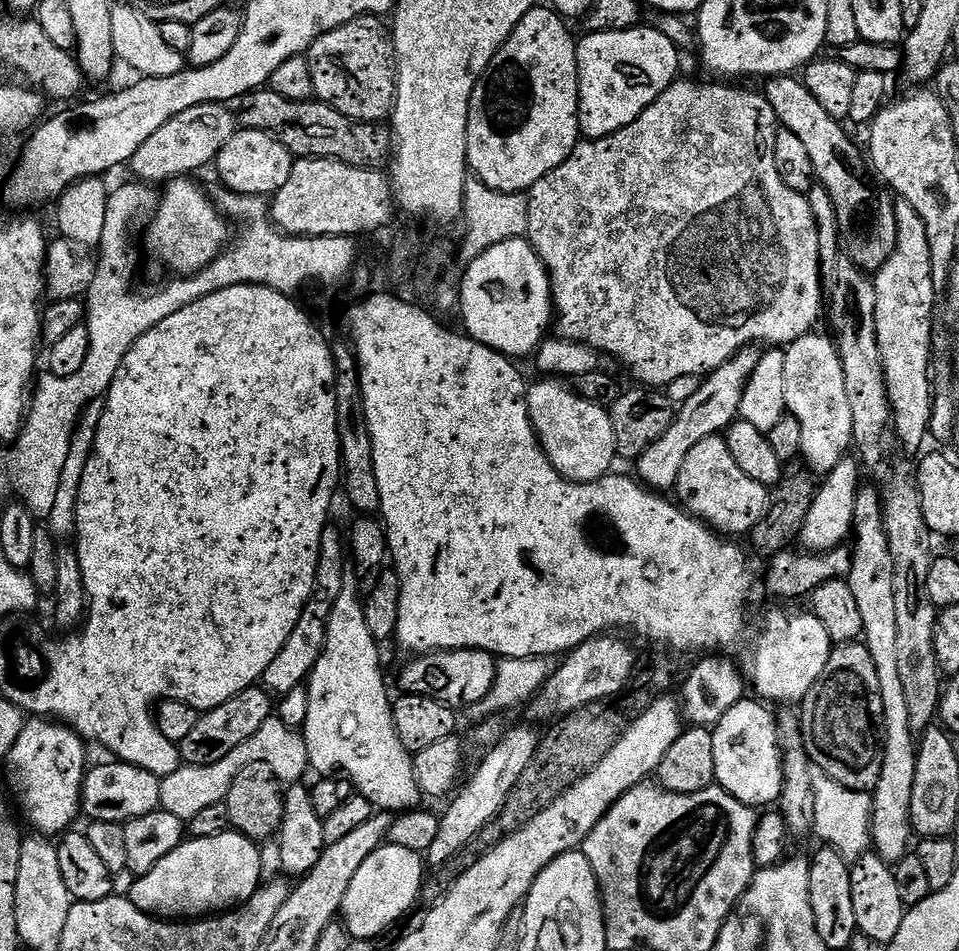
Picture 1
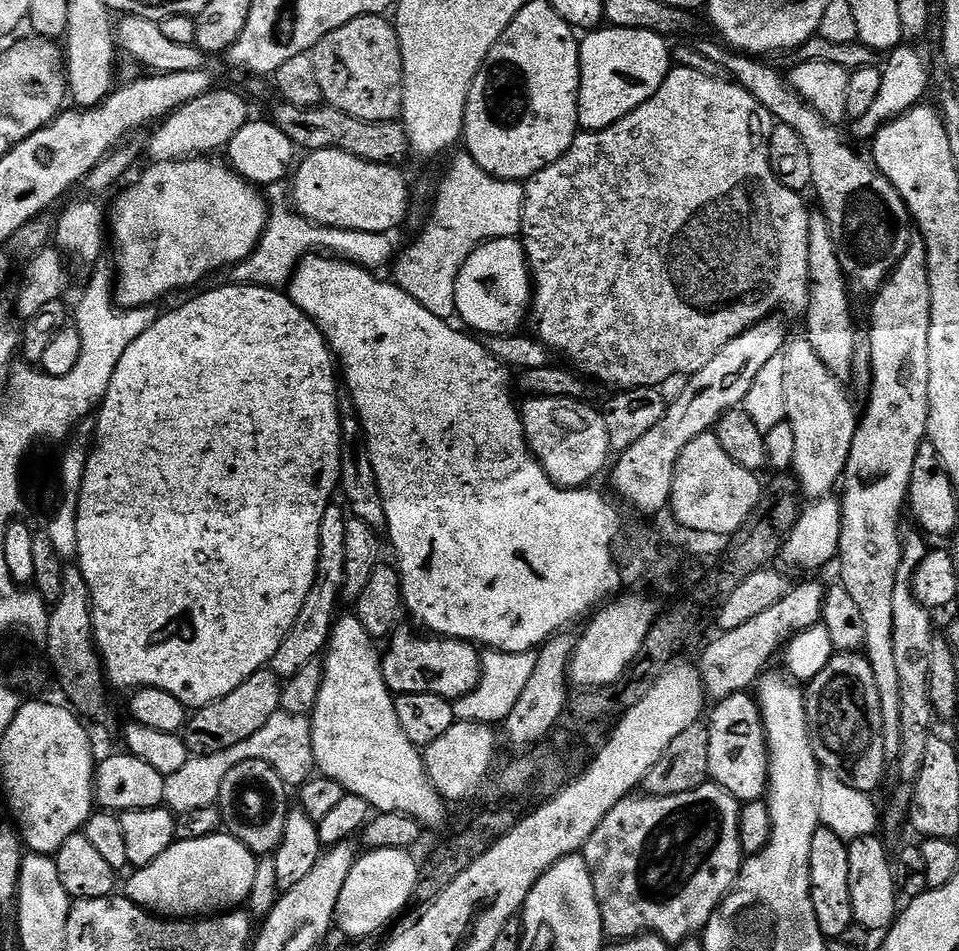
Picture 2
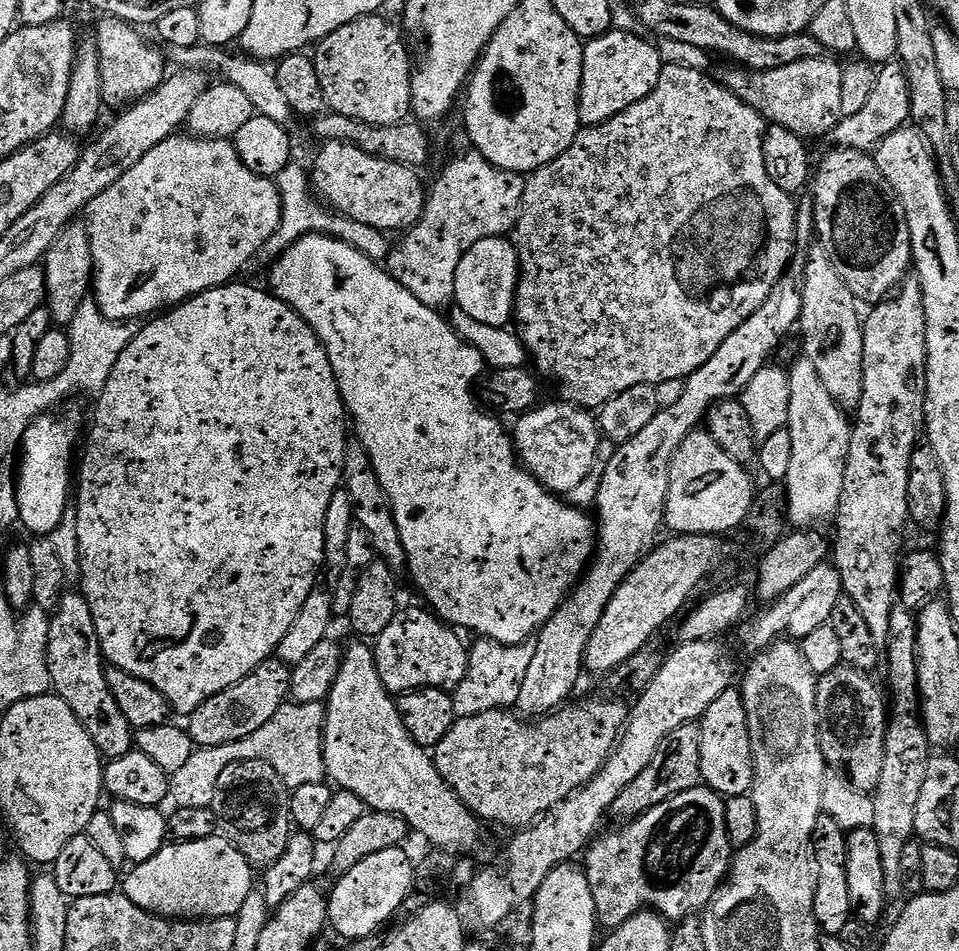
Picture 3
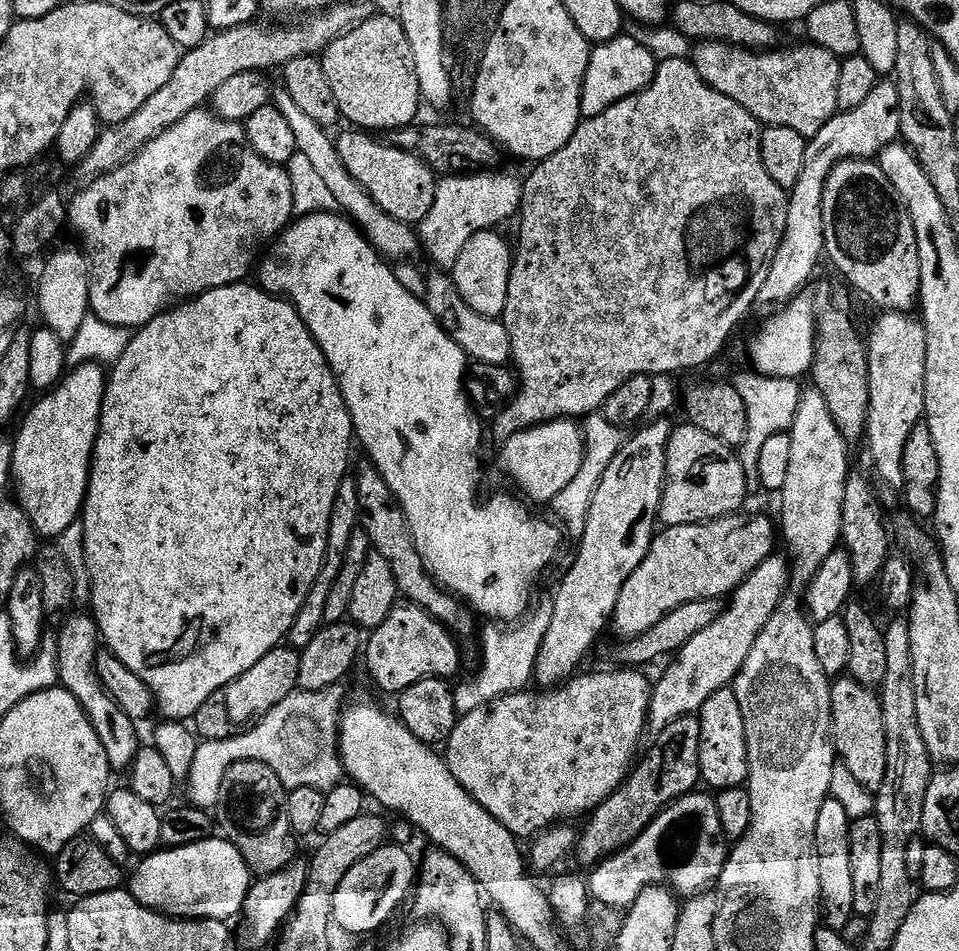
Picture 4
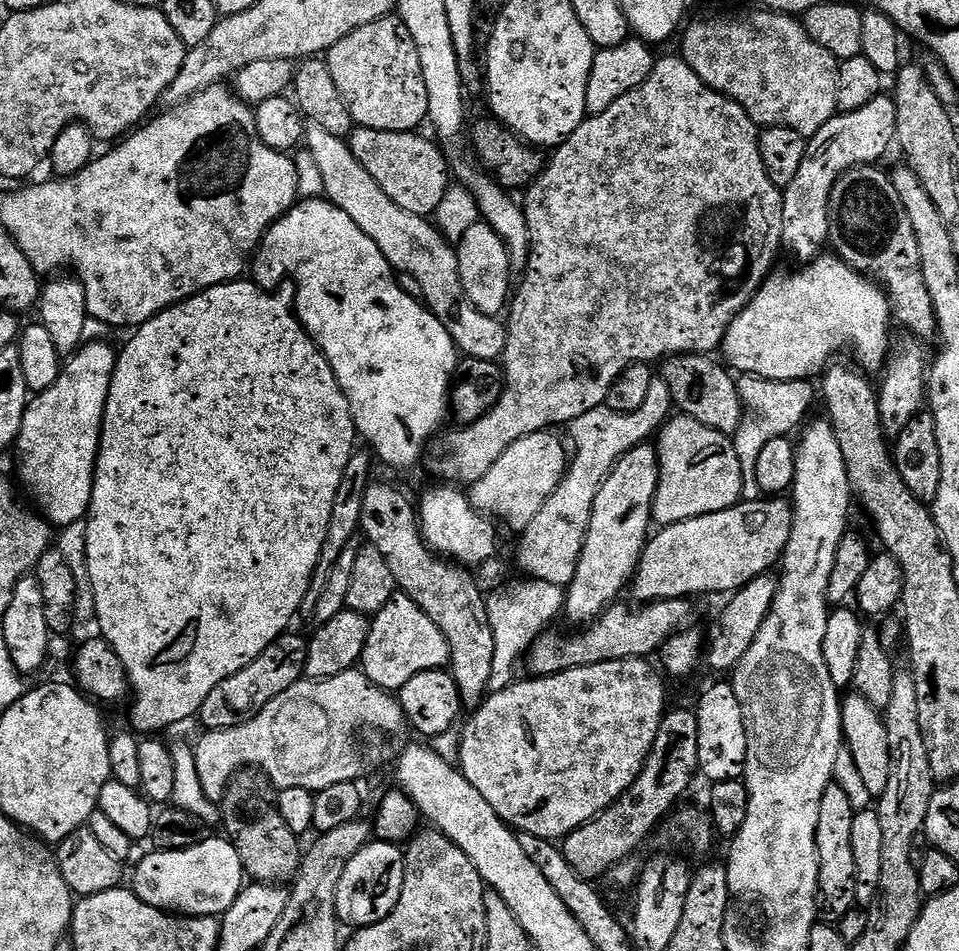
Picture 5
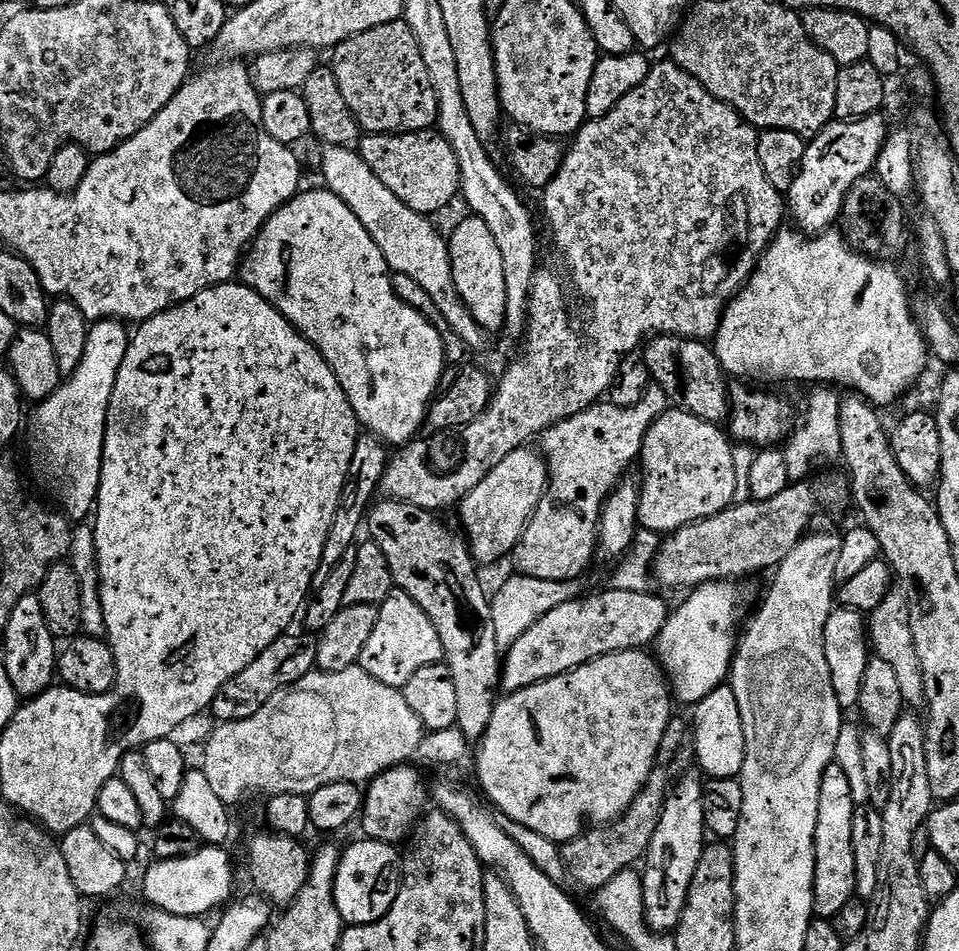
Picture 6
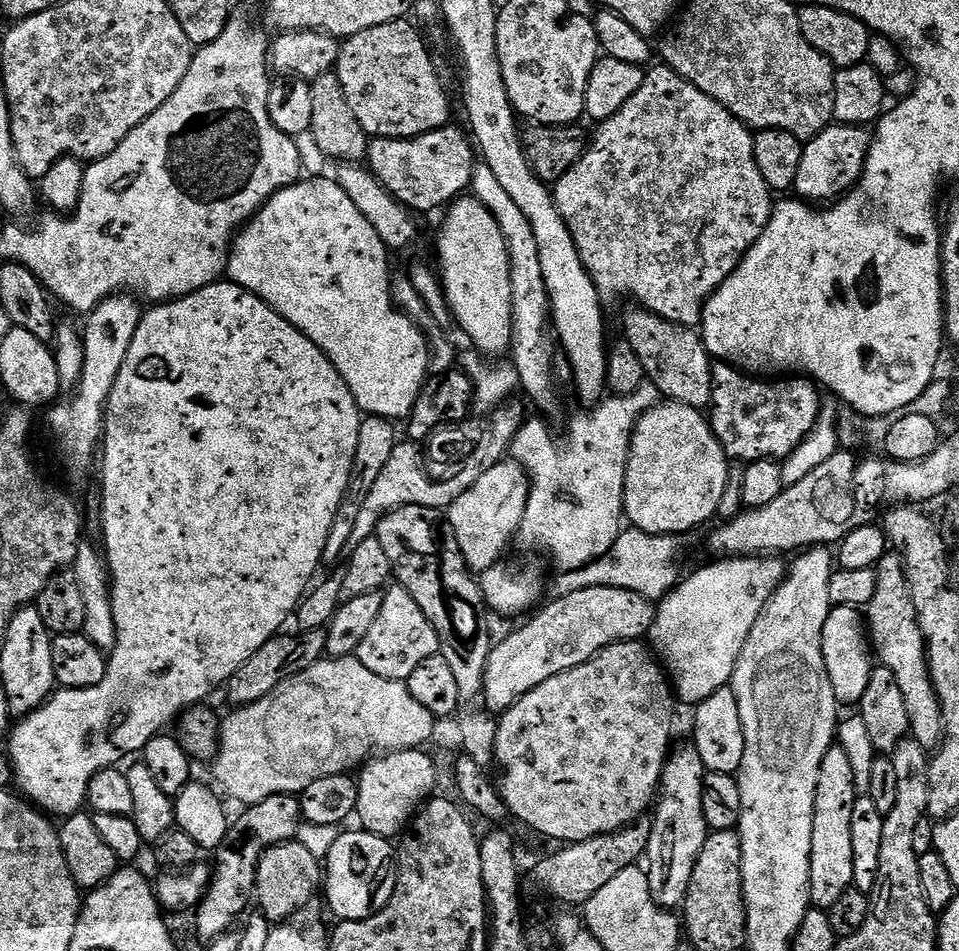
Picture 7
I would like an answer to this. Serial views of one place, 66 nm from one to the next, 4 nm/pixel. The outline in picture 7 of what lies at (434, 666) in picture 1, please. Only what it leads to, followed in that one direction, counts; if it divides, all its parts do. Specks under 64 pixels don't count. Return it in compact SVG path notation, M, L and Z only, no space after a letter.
M392 586L384 592L382 610L354 655L362 662L362 666L366 666L366 670L374 670L374 674L382 674L382 678L406 682L410 674L414 674L414 670L426 662L426 658L437 655L441 648L438 634L434 626L430 626L426 614L422 614L418 602L410 598L406 589Z

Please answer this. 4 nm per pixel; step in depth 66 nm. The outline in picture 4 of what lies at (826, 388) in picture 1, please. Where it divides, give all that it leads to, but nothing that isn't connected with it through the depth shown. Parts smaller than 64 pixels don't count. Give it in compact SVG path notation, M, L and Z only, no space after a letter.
M815 390L805 391L801 395L790 435L790 471L786 473L786 486L779 497L779 523L782 525L783 543L784 540L788 543L787 551L794 561L795 583L807 586L816 577L816 572L826 562L826 558L830 558L830 554L842 544L844 495L850 475L850 444L830 414L826 398Z

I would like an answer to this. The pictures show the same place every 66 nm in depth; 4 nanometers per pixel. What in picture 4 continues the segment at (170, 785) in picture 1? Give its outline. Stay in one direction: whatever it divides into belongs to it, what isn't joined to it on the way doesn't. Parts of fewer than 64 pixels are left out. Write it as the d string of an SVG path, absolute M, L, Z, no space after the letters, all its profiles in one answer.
M337 686L317 692L294 691L248 731L228 740L197 743L194 766L186 781L191 807L215 809L226 770L230 770L234 762L243 760L257 760L270 766L289 790L310 786L325 793L335 788L346 776L344 763L340 760L340 721L345 707L342 689Z

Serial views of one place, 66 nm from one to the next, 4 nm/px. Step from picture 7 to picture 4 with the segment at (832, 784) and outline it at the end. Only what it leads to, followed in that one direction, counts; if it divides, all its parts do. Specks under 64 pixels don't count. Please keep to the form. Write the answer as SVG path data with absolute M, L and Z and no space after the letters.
M831 798L822 802L822 810L818 810L818 826L816 827L816 857L820 867L820 908L822 924L826 928L843 930L846 922L854 914L854 878L850 874L850 830L853 820L846 814L846 809L838 801Z

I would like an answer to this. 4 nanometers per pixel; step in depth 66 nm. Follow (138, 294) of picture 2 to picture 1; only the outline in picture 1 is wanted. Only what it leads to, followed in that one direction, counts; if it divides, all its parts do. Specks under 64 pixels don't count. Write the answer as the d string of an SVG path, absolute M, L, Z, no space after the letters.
M177 178L163 185L162 195L151 217L148 237L144 244L177 277L193 276L202 271L214 258L218 258L229 243L228 224L223 212L216 207L213 197L208 196L192 178Z

